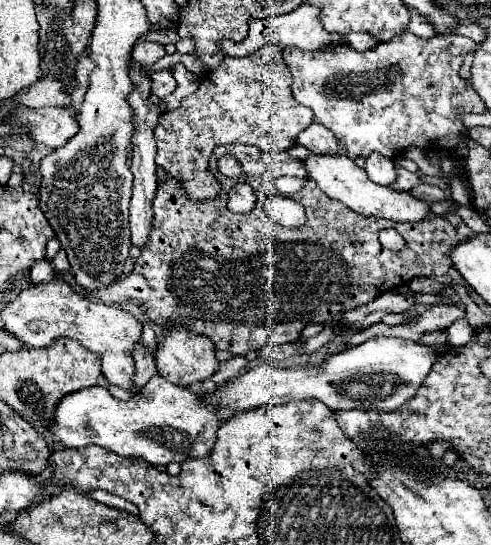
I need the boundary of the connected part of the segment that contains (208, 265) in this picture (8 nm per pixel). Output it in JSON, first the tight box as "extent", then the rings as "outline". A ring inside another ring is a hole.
{"extent":[92,144,458,356],"outline":[[[228,144],[228,146],[218,146],[218,148],[214,148],[214,152],[212,152],[212,158],[210,158],[210,170],[212,170],[212,172],[214,172],[214,174],[216,174],[216,176],[218,176],[218,180],[220,180],[220,182],[222,182],[222,196],[220,196],[220,198],[218,198],[218,200],[214,200],[214,204],[210,204],[210,200],[208,200],[208,202],[202,202],[202,204],[198,204],[198,202],[192,202],[192,200],[190,200],[190,198],[188,198],[188,196],[186,196],[186,194],[184,194],[184,192],[182,192],[182,188],[178,188],[178,184],[174,184],[174,180],[170,180],[170,176],[166,176],[166,180],[164,180],[164,182],[162,182],[162,184],[160,184],[160,186],[158,186],[158,190],[156,190],[156,196],[154,196],[154,200],[152,200],[152,212],[154,212],[154,218],[152,218],[152,230],[150,230],[150,236],[148,236],[148,242],[146,242],[146,246],[144,246],[144,248],[142,248],[142,252],[140,252],[140,256],[138,256],[138,258],[136,258],[136,264],[134,264],[134,268],[132,268],[132,272],[130,272],[130,274],[128,274],[128,276],[126,276],[126,278],[124,278],[124,280],[122,280],[122,282],[114,282],[114,284],[110,284],[110,286],[108,286],[108,288],[102,288],[102,290],[98,290],[98,292],[92,292],[92,296],[96,296],[96,298],[98,298],[98,300],[102,300],[102,302],[104,302],[104,304],[122,304],[122,302],[126,302],[126,300],[130,300],[130,302],[140,302],[140,304],[144,304],[144,308],[146,308],[146,316],[148,316],[148,318],[150,318],[150,320],[152,320],[152,322],[154,322],[154,324],[158,324],[158,326],[168,326],[168,324],[172,324],[172,326],[176,326],[176,324],[178,324],[178,326],[184,326],[184,328],[190,328],[190,332],[192,332],[192,334],[198,334],[198,336],[206,336],[206,338],[210,338],[210,340],[212,340],[212,344],[214,344],[214,346],[216,346],[216,348],[218,348],[218,350],[228,350],[228,352],[232,352],[232,354],[234,354],[234,356],[244,356],[244,354],[246,354],[246,352],[250,352],[250,350],[260,350],[260,348],[264,348],[264,346],[268,346],[268,344],[288,344],[288,342],[294,342],[294,340],[298,340],[298,336],[300,336],[300,330],[302,330],[302,328],[304,328],[304,326],[306,326],[306,324],[314,324],[314,322],[318,322],[318,324],[324,324],[324,322],[332,322],[332,320],[334,320],[334,316],[336,316],[336,314],[338,314],[338,312],[342,312],[342,308],[352,308],[352,306],[354,306],[354,304],[366,304],[366,302],[370,302],[370,300],[374,300],[374,298],[376,298],[376,296],[378,296],[378,294],[382,294],[382,292],[388,292],[388,290],[392,290],[392,288],[398,288],[398,286],[402,286],[402,284],[408,284],[408,282],[410,282],[410,280],[412,280],[412,278],[416,278],[416,276],[432,276],[432,278],[438,278],[438,276],[444,276],[444,274],[446,274],[446,272],[448,272],[448,270],[450,270],[450,266],[452,266],[452,264],[450,264],[450,258],[448,258],[448,250],[450,250],[450,248],[452,248],[452,246],[454,246],[454,244],[456,244],[456,242],[458,242],[458,238],[456,238],[456,228],[454,228],[454,226],[452,226],[452,224],[450,224],[450,222],[448,222],[448,220],[446,220],[446,218],[444,218],[444,216],[436,216],[436,214],[434,214],[434,212],[430,212],[430,214],[428,214],[428,216],[426,216],[426,218],[424,218],[424,220],[418,220],[418,222],[410,222],[410,224],[404,224],[404,222],[392,222],[392,220],[386,220],[386,218],[374,218],[374,216],[362,216],[362,214],[358,214],[358,212],[354,212],[354,210],[350,210],[350,208],[346,208],[346,206],[344,206],[344,204],[342,204],[342,202],[336,202],[336,200],[332,200],[332,199],[330,199],[330,198],[329,198],[329,197],[328,197],[328,196],[326,196],[326,194],[324,194],[324,192],[322,192],[322,191],[321,191],[321,190],[320,190],[320,189],[319,189],[319,188],[318,188],[318,187],[317,187],[317,186],[316,186],[316,184],[315,184],[315,182],[314,182],[314,181],[312,181],[312,180],[307,180],[307,182],[306,182],[306,183],[305,183],[305,185],[304,185],[304,187],[303,187],[303,188],[302,188],[302,189],[301,189],[301,191],[299,191],[299,192],[298,192],[298,193],[296,193],[296,194],[295,194],[295,195],[294,195],[294,196],[298,196],[298,197],[294,197],[294,200],[298,200],[298,201],[299,201],[299,203],[301,203],[301,204],[302,204],[302,205],[303,205],[303,207],[304,207],[304,208],[306,208],[306,218],[308,218],[308,220],[306,220],[306,224],[304,224],[304,226],[300,226],[300,228],[286,228],[286,226],[280,226],[280,224],[278,224],[278,222],[272,222],[272,218],[270,218],[270,216],[268,216],[268,214],[266,214],[266,210],[264,210],[264,200],[266,200],[266,198],[270,198],[270,196],[272,196],[272,194],[276,194],[276,192],[278,192],[278,190],[276,190],[276,182],[274,182],[274,180],[276,180],[276,178],[278,178],[278,176],[300,176],[300,177],[304,177],[304,178],[307,178],[307,170],[306,170],[306,169],[305,169],[305,166],[304,166],[304,162],[302,162],[302,160],[296,160],[296,158],[292,158],[292,156],[290,156],[290,154],[288,154],[288,150],[284,150],[284,152],[278,152],[278,154],[266,154],[266,152],[262,152],[262,150],[260,150],[260,148],[256,148],[256,146],[244,146],[244,144]],[[222,156],[234,156],[234,158],[236,158],[236,160],[238,160],[238,162],[244,162],[244,174],[240,174],[240,176],[238,176],[238,178],[234,178],[234,180],[232,180],[232,178],[226,178],[226,176],[222,176],[222,174],[220,174],[220,172],[214,172],[214,168],[216,168],[216,164],[218,164],[218,160],[220,160],[220,158],[222,158]],[[238,182],[246,182],[246,184],[252,184],[252,188],[254,188],[254,194],[256,194],[256,198],[258,198],[258,200],[256,200],[256,206],[254,206],[254,208],[252,208],[252,210],[250,210],[250,212],[246,212],[246,214],[234,214],[234,212],[232,212],[232,210],[228,210],[228,206],[226,206],[226,204],[228,204],[228,200],[226,200],[226,198],[224,198],[224,196],[226,196],[226,194],[228,194],[228,192],[230,192],[230,188],[232,188],[232,186],[234,186],[234,184],[238,184]],[[382,228],[396,228],[396,230],[398,230],[398,232],[400,232],[400,234],[402,234],[402,238],[404,238],[404,240],[406,240],[406,250],[402,250],[402,252],[386,252],[386,250],[384,250],[384,248],[382,248],[382,244],[380,244],[380,242],[378,242],[378,232],[380,232],[380,230],[382,230]]]}

